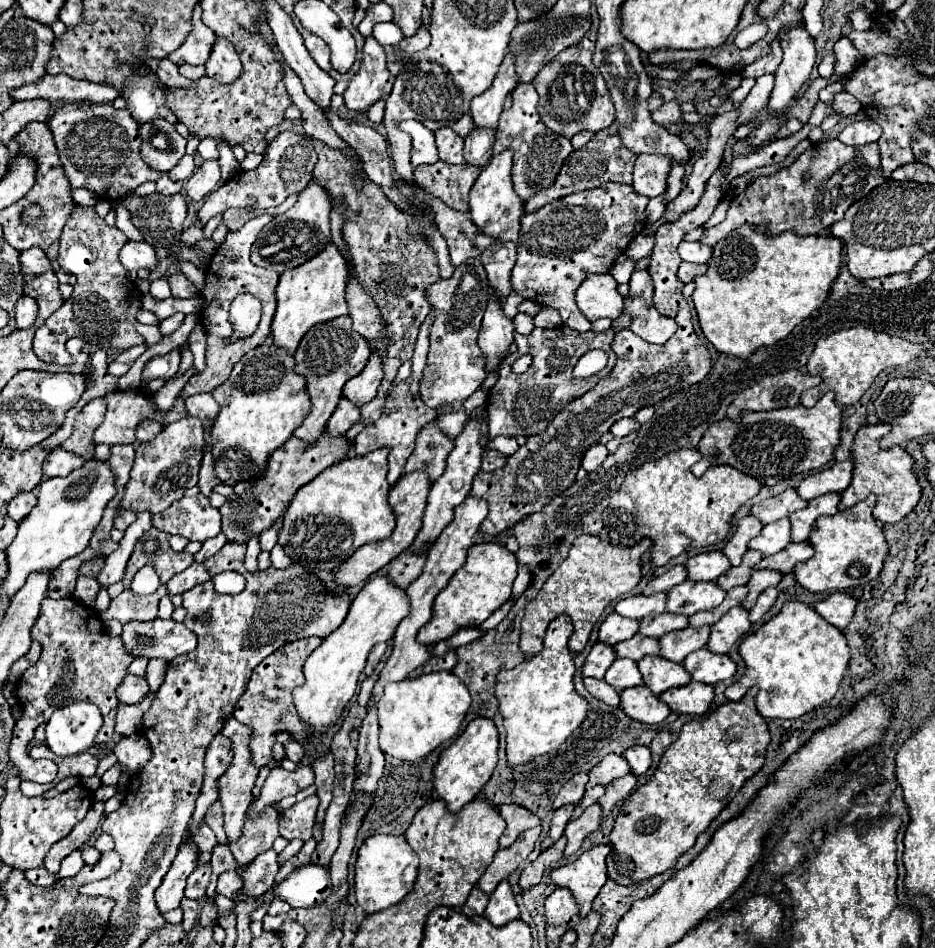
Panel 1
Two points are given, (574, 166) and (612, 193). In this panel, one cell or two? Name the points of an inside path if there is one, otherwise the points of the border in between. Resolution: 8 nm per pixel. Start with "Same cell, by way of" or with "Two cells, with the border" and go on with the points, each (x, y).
Two cells, with the border (527, 213), (534, 213), (542, 208), (542, 206), (554, 202), (554, 200), (564, 198), (564, 196), (599, 188), (606, 184), (606, 182), (632, 185)

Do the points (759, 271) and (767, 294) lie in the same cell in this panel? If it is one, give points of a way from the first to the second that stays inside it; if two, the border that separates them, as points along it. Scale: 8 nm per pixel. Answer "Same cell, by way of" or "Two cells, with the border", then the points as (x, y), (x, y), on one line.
Same cell, by way of (761, 285)

